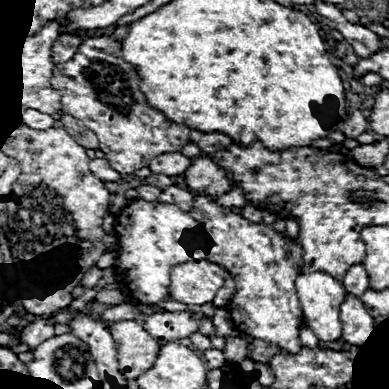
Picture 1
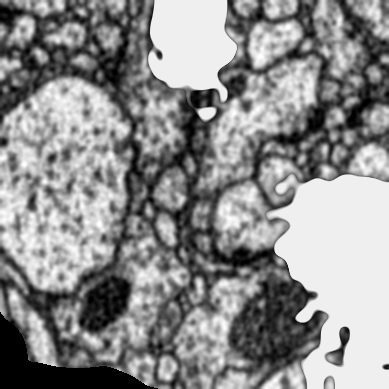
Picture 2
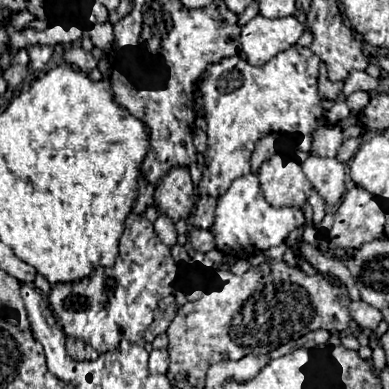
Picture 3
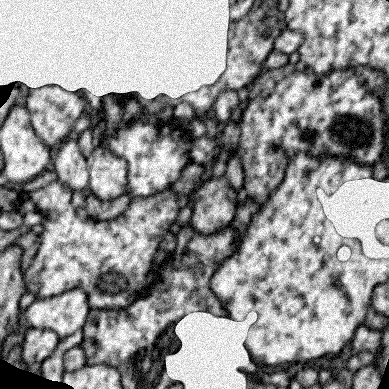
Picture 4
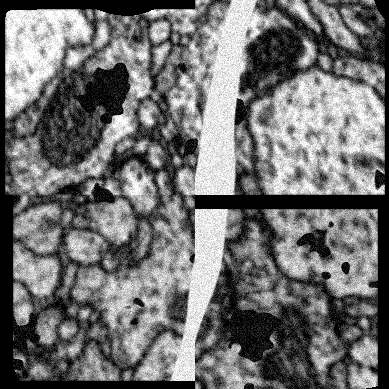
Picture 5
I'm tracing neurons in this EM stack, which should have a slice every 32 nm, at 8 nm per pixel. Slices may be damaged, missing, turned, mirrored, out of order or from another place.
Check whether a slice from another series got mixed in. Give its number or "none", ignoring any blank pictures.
none

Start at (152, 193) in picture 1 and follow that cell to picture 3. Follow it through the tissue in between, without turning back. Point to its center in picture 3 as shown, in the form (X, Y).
(203, 241)

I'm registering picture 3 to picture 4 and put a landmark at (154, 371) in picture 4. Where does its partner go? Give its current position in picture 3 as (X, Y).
(150, 16)

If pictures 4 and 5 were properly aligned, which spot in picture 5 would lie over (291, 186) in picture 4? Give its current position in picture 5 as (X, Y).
(263, 134)

